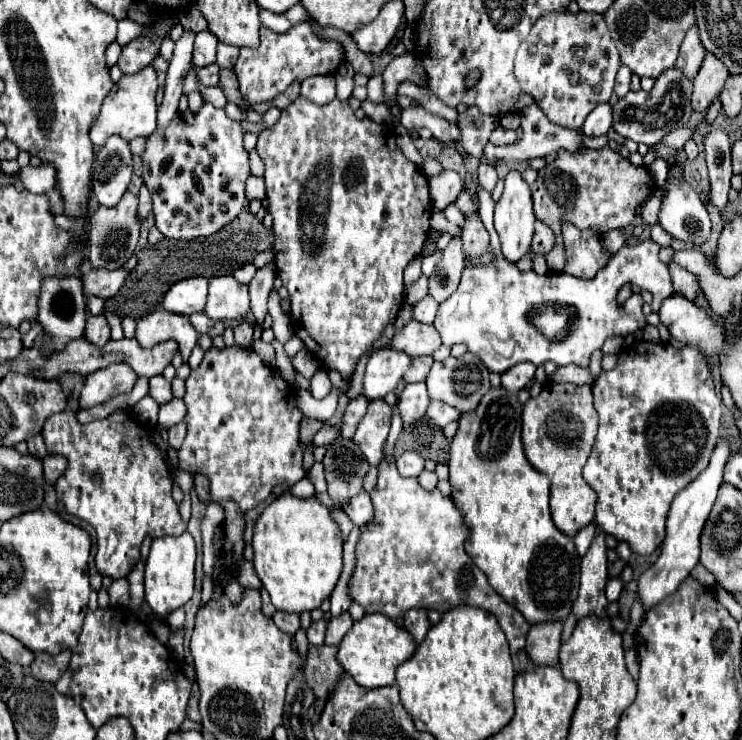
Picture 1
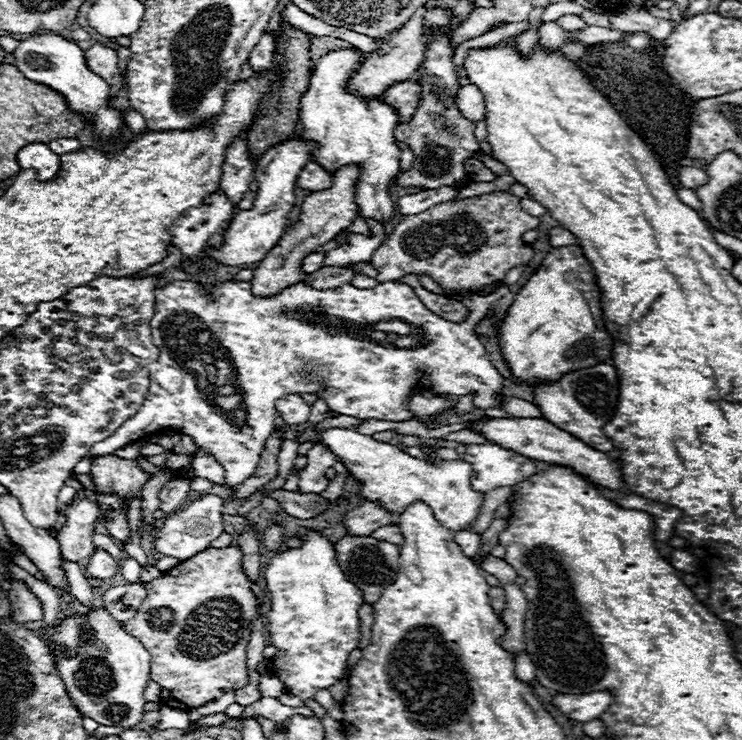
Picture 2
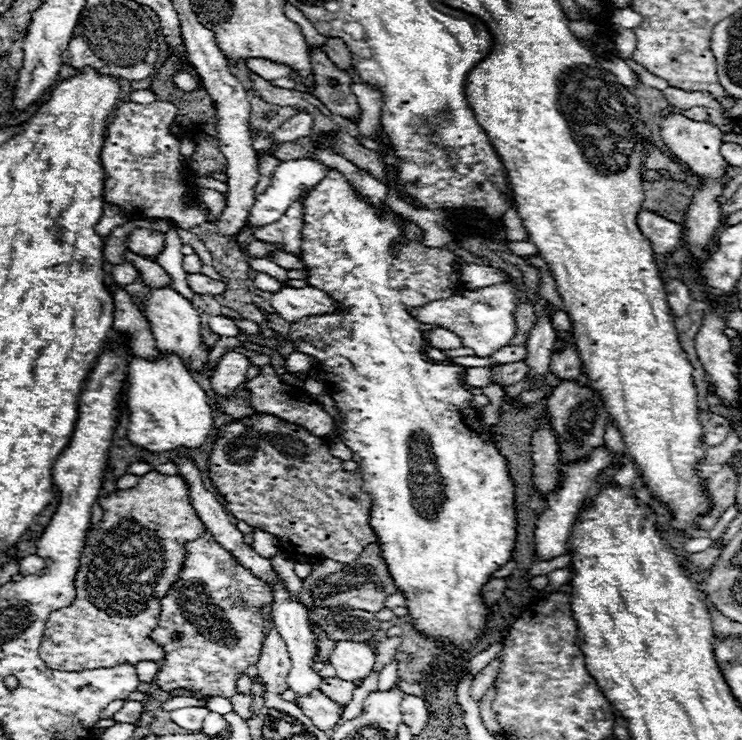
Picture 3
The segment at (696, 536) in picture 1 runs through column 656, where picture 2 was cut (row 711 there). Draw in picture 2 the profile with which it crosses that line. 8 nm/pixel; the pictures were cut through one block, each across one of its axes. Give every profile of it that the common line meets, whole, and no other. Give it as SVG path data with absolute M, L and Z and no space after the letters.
M592 692L592 694L558 694L550 702L558 708L566 718L576 722L588 722L598 718L610 704L612 696L608 692Z

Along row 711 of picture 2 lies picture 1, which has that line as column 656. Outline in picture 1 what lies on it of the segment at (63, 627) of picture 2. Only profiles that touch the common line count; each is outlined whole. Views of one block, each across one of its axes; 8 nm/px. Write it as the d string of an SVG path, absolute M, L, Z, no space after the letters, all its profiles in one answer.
M672 66L656 78L656 84L652 90L648 90L648 92L630 90L624 98L620 98L612 106L612 114L614 114L612 128L620 136L630 138L636 144L654 146L662 140L662 136L666 136L668 132L672 132L676 128L684 128L690 122L690 116L692 116L690 94L692 94L692 80L688 76L684 76L676 66Z

